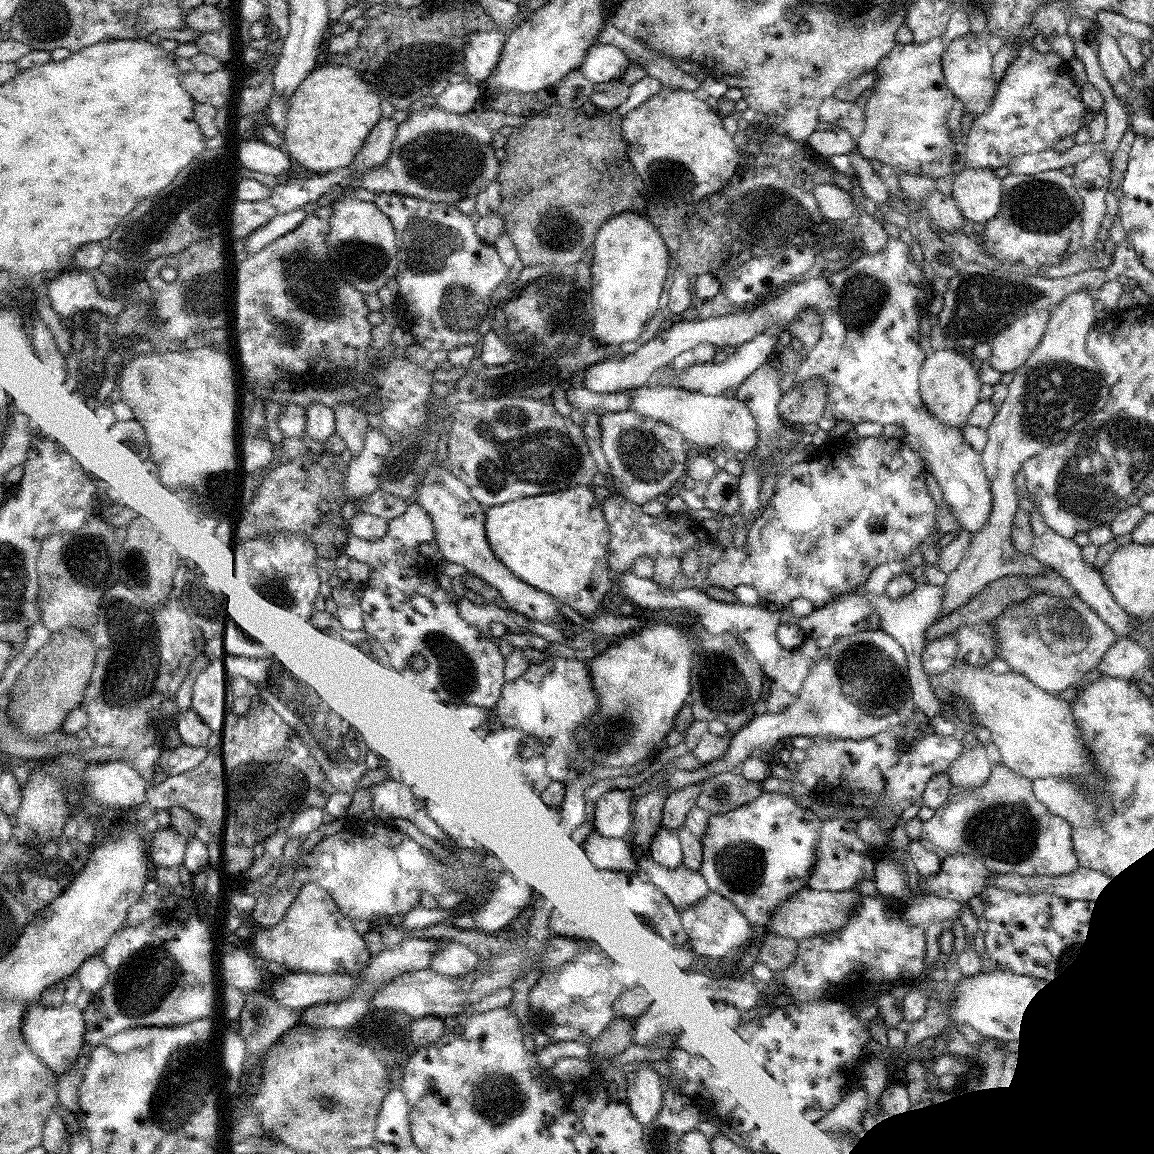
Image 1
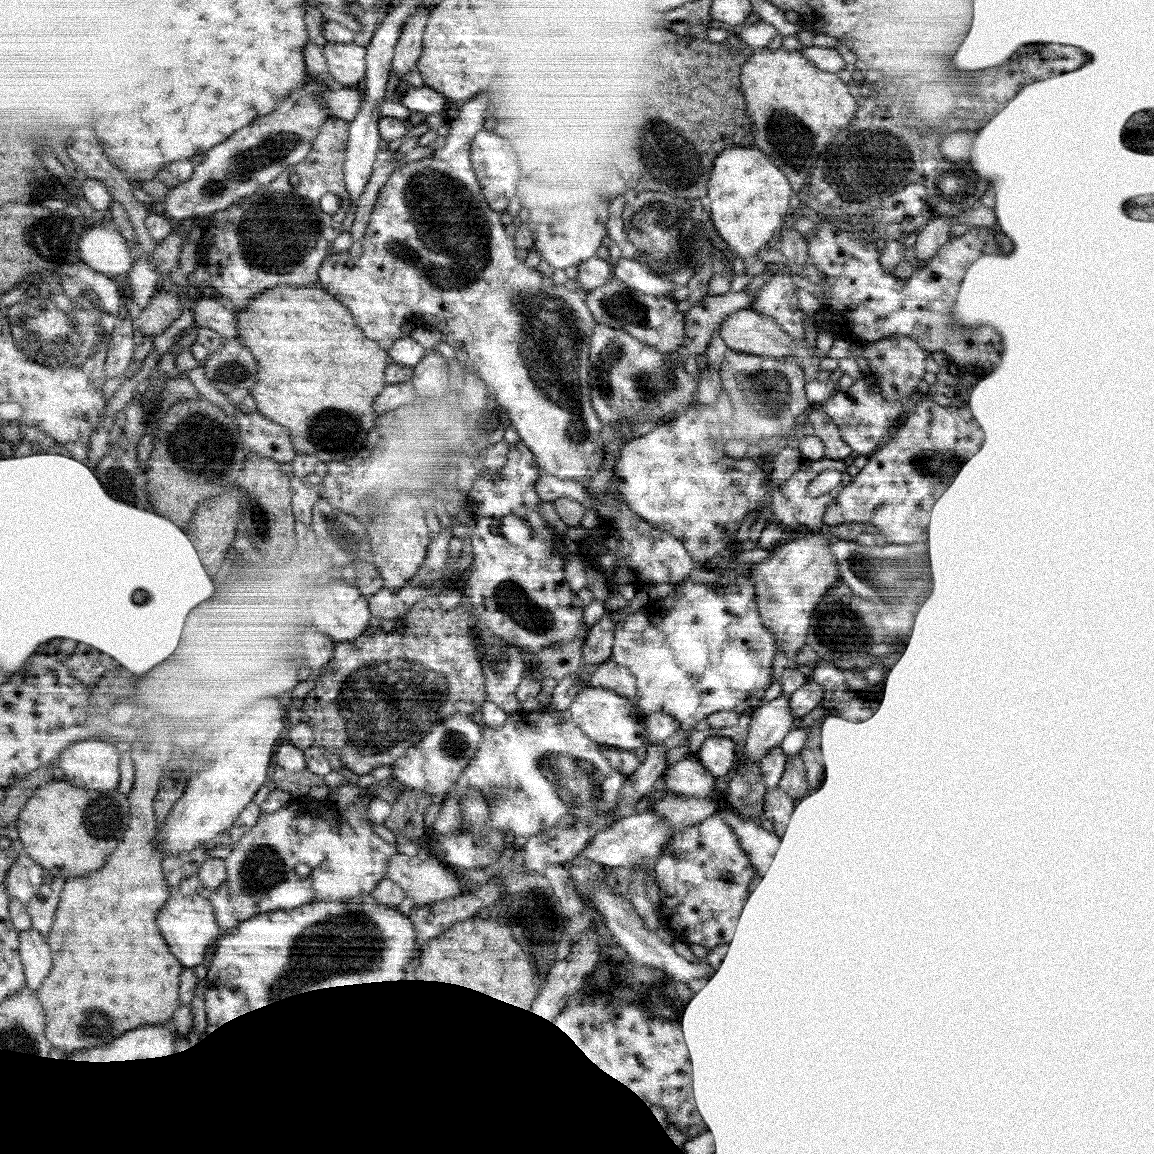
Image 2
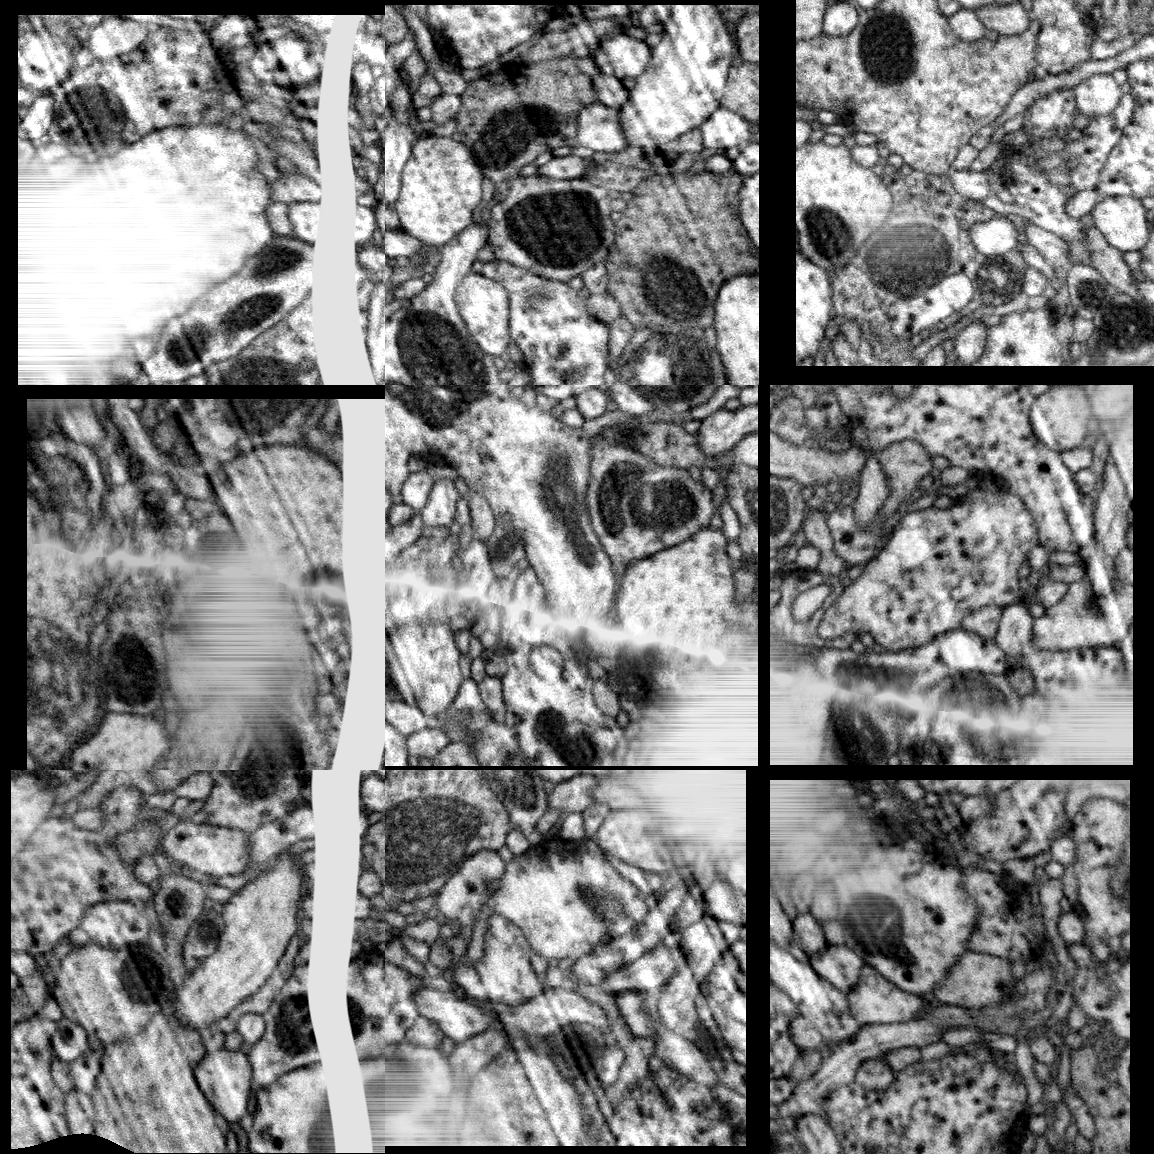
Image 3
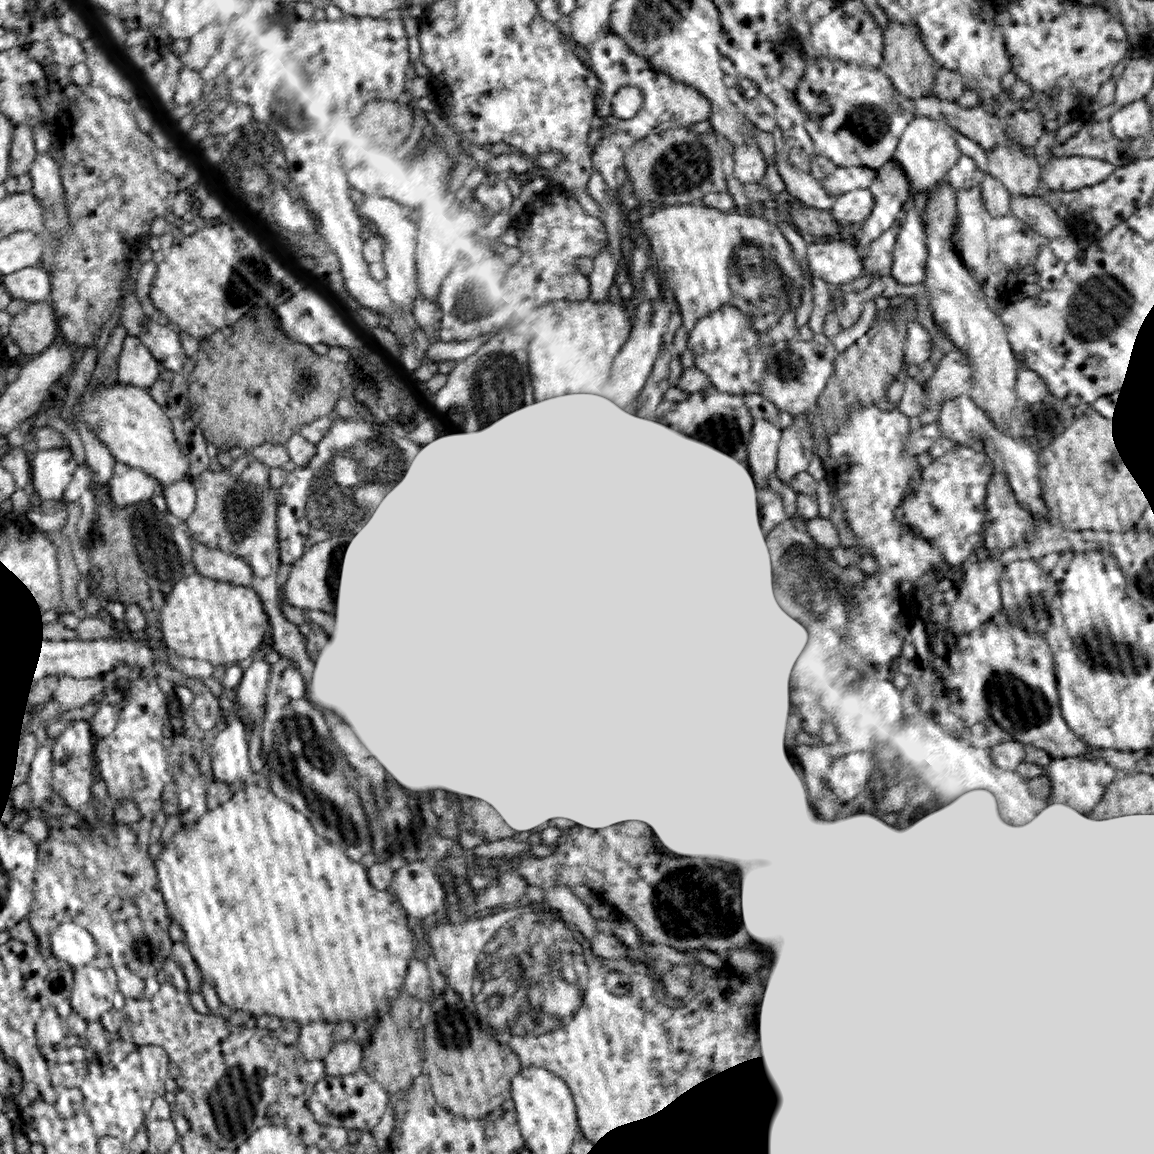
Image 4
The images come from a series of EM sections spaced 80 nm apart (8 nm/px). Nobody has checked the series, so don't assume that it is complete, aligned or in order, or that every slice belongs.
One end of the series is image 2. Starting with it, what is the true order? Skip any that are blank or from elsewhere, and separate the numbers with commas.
2, 3, 1, 4

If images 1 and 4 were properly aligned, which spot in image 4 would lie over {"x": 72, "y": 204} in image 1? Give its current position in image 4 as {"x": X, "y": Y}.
{"x": 327, "y": 901}

